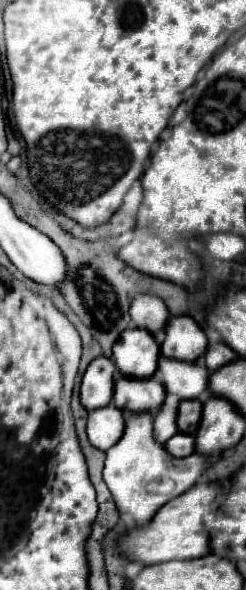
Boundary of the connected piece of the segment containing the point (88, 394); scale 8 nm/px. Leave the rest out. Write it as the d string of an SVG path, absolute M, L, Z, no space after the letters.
M100 356L90 362L80 388L80 402L88 412L96 408L104 408L108 406L108 402L112 402L114 374L116 374L116 366L110 358Z

